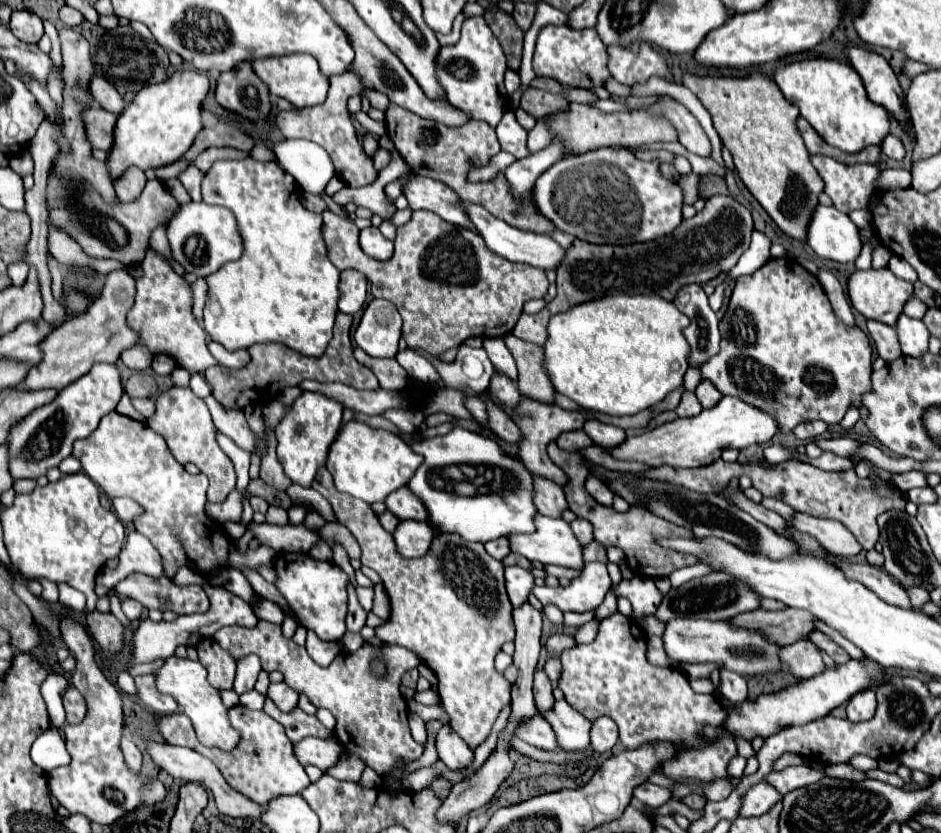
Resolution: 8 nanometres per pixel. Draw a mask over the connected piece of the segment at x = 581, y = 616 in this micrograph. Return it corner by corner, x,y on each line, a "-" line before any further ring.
595,609
587,611
587,613
565,613
565,625
585,625
587,621
591,621
595,617

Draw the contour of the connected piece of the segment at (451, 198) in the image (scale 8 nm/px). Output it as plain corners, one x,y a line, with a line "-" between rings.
411,173
409,179
403,183
403,195
407,197
409,207
413,211
417,211
417,209
433,211
443,221
449,221
449,223
461,225
461,227
469,227
475,231
473,223
469,223
469,219
465,219
465,211
461,211
461,207
457,207
459,195
445,183

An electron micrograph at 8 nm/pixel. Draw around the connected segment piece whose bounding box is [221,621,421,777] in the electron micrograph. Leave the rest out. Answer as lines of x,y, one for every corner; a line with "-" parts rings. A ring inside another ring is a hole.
259,621
253,629
229,627
229,643
221,643
221,647
235,659
249,653
259,655
265,671
281,671
289,687
293,687
297,693
305,693
315,707
329,709
337,719
335,737
343,745
345,753
359,755
359,759
367,767
375,769
379,777
389,775
395,769
395,763
401,759
407,763
419,759
421,745
411,737
411,729
405,719
406,699
400,692
401,675
421,663
417,653
399,645
374,647
364,644
356,655
351,656
356,659
333,659
329,667
319,667
305,649
283,637
279,625
269,621
-
375,657
385,665
383,677
371,673
371,661

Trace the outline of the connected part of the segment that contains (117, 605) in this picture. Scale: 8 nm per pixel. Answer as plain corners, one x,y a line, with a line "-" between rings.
109,593
109,601
111,601
111,613
113,613
125,627
129,627
129,619
127,619
125,613
121,611
121,601
119,601
113,593

